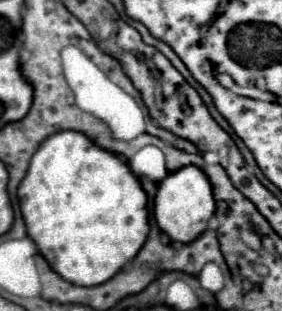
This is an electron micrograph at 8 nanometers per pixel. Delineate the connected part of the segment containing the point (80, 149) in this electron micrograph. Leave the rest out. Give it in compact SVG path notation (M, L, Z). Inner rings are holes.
M64 131L64 133L54 133L52 137L48 137L38 151L32 155L30 159L30 167L24 175L24 179L18 185L18 199L20 199L20 211L22 211L22 219L26 223L26 233L28 237L36 243L40 255L48 261L48 265L52 267L52 271L62 277L64 281L72 283L72 285L102 285L104 281L112 279L118 271L122 271L124 265L128 265L140 251L140 247L144 245L146 237L148 237L148 209L146 209L146 193L140 187L140 181L132 175L128 163L122 157L112 157L112 153L92 145L92 141L88 141L88 137L84 137L84 133L72 133L72 131Z

